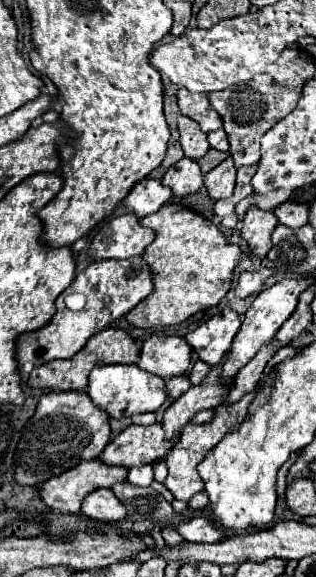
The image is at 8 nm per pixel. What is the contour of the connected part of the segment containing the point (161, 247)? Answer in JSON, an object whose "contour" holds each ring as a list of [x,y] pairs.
{"contour":[[[179,204],[161,206],[161,210],[141,218],[141,224],[153,228],[157,234],[143,252],[143,260],[153,270],[155,290],[127,314],[127,322],[137,328],[175,326],[199,310],[217,306],[231,290],[241,248],[229,244],[211,220]]]}

